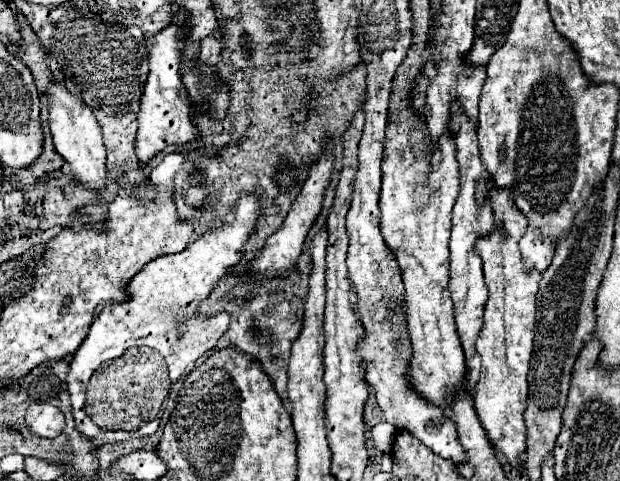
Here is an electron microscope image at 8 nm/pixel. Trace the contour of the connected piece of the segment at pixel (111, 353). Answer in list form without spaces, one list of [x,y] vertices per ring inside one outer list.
[[[251,192],[239,196],[233,206],[233,222],[211,226],[183,252],[175,256],[161,256],[159,260],[145,264],[143,270],[127,284],[129,300],[107,304],[99,312],[89,328],[87,338],[75,352],[67,376],[71,408],[81,434],[93,438],[97,446],[127,440],[127,432],[99,432],[99,428],[91,424],[91,416],[87,416],[87,408],[83,408],[87,380],[95,376],[95,368],[99,368],[99,364],[107,364],[107,360],[115,360],[115,356],[123,356],[127,348],[139,348],[139,344],[155,344],[167,364],[171,364],[171,360],[183,360],[183,356],[187,356],[187,360],[197,360],[217,346],[219,338],[229,328],[231,314],[219,312],[215,316],[205,316],[201,314],[201,304],[211,296],[221,278],[243,258],[243,248],[255,232],[259,216],[261,206],[257,194]]]

